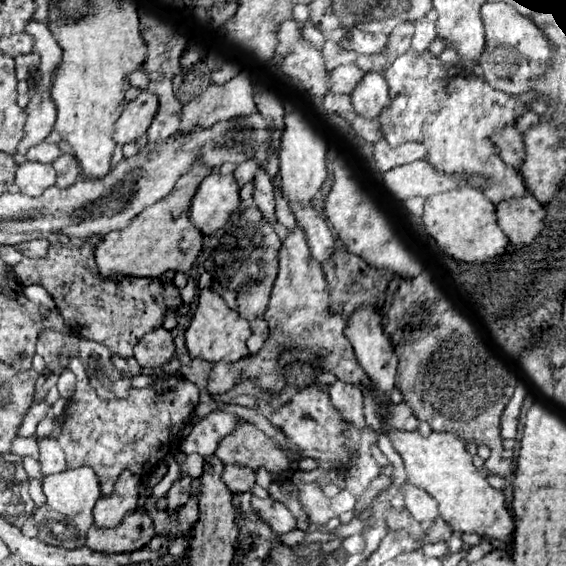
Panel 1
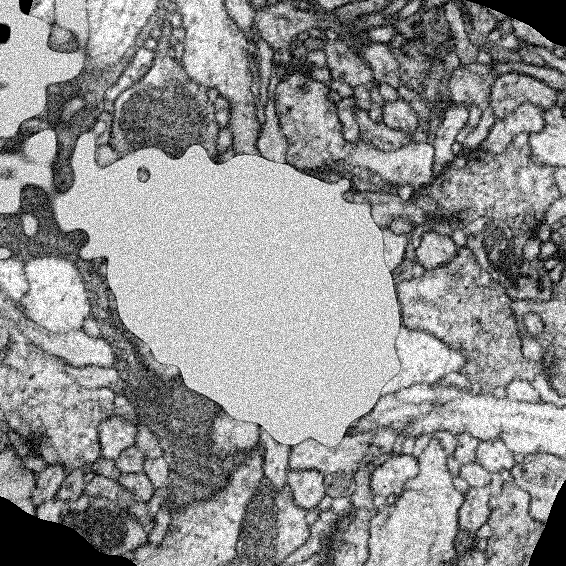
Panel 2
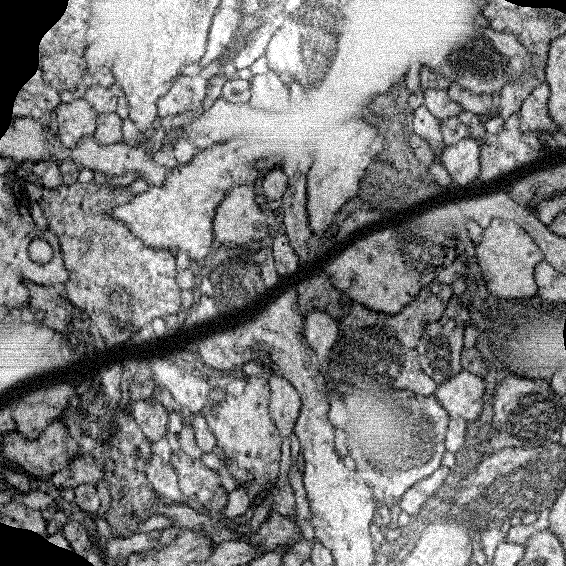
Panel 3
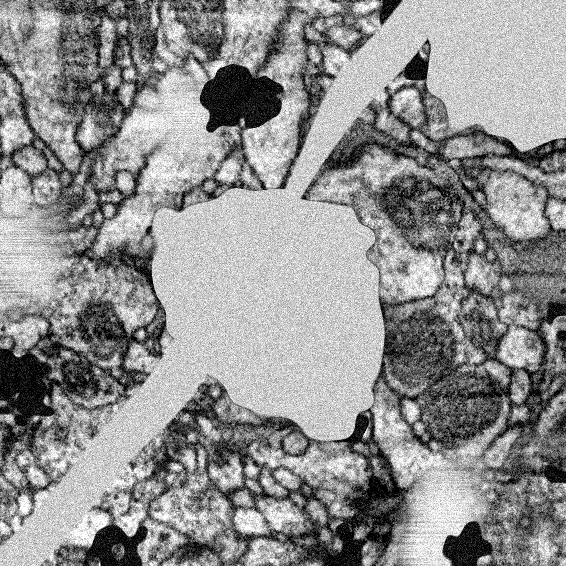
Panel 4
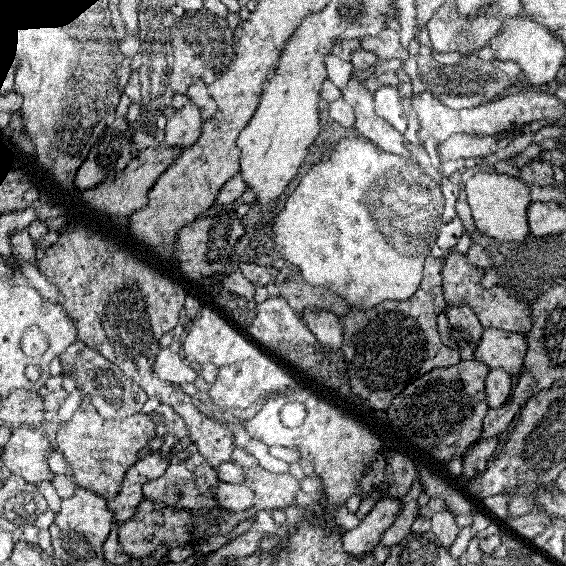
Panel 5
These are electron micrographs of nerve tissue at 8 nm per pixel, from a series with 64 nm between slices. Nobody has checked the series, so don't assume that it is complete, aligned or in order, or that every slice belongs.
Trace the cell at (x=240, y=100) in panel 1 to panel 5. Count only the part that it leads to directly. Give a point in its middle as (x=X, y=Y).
(x=124, y=195)

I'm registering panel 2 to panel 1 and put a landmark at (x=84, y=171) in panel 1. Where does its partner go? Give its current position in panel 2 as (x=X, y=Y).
(x=447, y=447)

